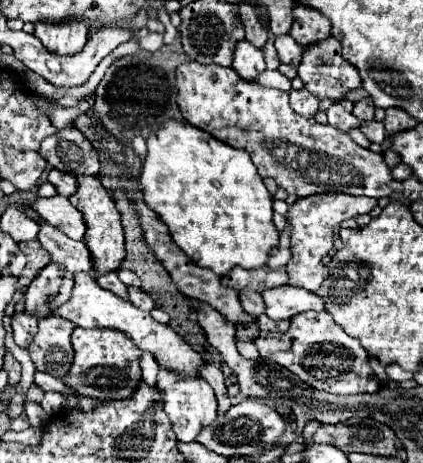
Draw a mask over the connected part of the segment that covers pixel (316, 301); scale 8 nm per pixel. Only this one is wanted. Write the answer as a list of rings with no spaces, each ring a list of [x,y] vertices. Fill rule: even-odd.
[[[293,286],[265,290],[263,300],[265,300],[265,314],[273,320],[289,320],[307,310],[315,312],[325,310],[325,302],[321,304],[321,298],[315,298],[313,292]]]

